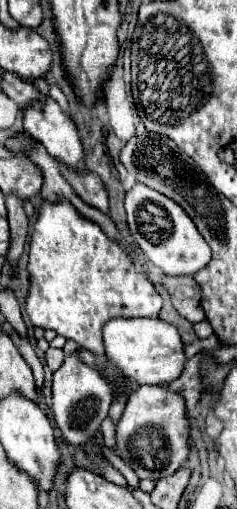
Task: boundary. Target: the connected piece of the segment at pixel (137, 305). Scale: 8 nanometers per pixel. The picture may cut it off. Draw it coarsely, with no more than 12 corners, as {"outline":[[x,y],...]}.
{"outline":[[69,202],[33,228],[27,316],[95,354],[111,318],[155,318],[161,296]]}

